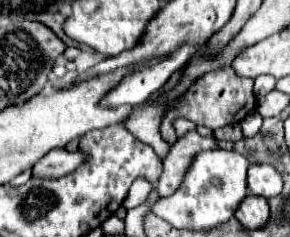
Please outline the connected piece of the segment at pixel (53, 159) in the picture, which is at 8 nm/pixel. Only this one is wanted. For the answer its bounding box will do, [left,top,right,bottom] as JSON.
[31,149,85,179]

